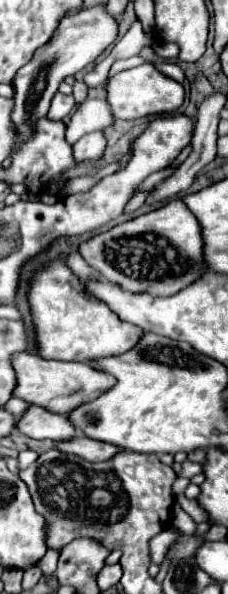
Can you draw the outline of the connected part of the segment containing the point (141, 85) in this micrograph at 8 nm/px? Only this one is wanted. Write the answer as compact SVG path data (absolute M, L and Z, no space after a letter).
M150 63L110 77L106 91L108 91L108 103L112 107L112 113L118 119L140 119L146 115L164 115L164 113L176 111L184 103L182 83L158 73Z

